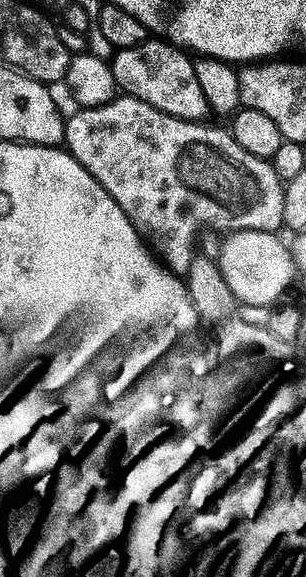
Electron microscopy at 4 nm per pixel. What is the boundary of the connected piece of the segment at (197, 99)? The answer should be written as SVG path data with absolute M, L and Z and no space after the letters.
M149 40L137 48L115 50L110 64L115 85L124 95L140 98L145 104L186 122L203 122L212 113L197 80L196 59L166 40Z

